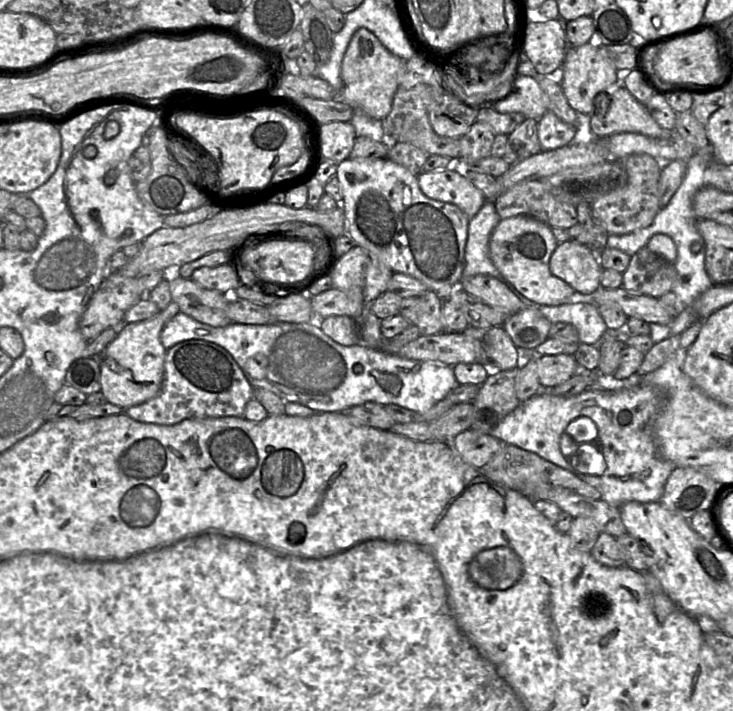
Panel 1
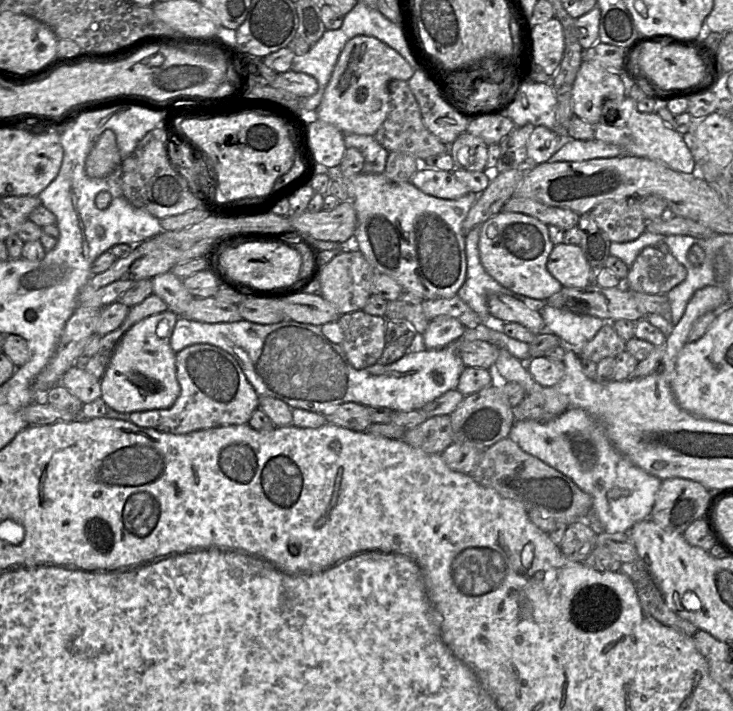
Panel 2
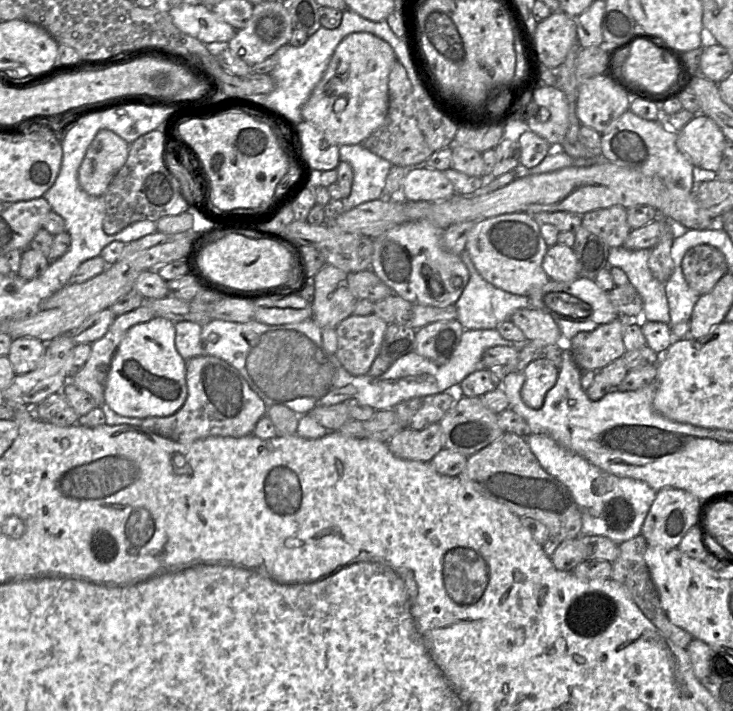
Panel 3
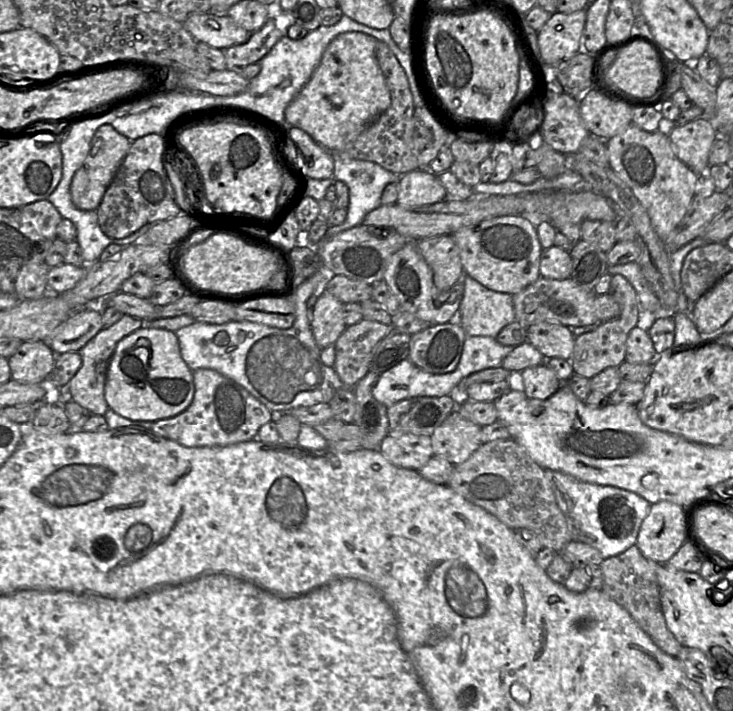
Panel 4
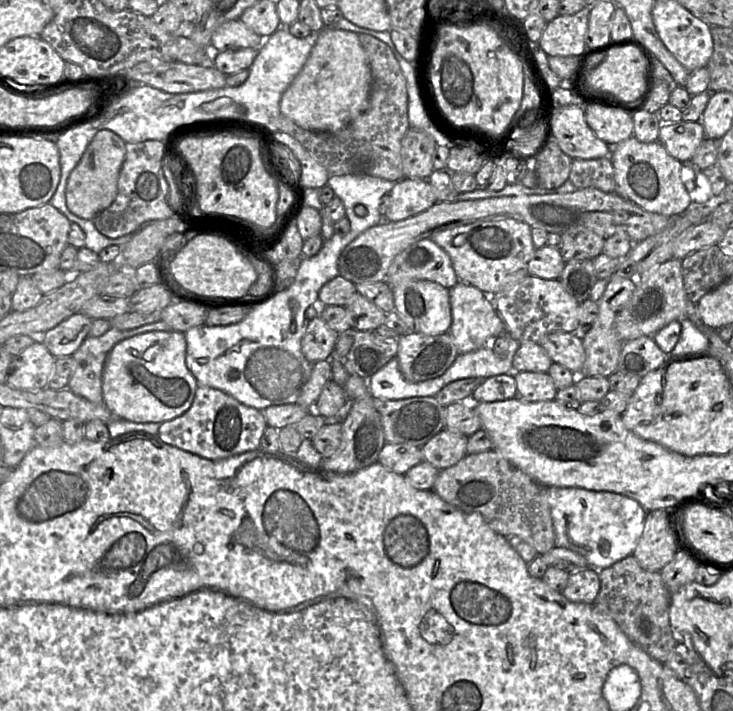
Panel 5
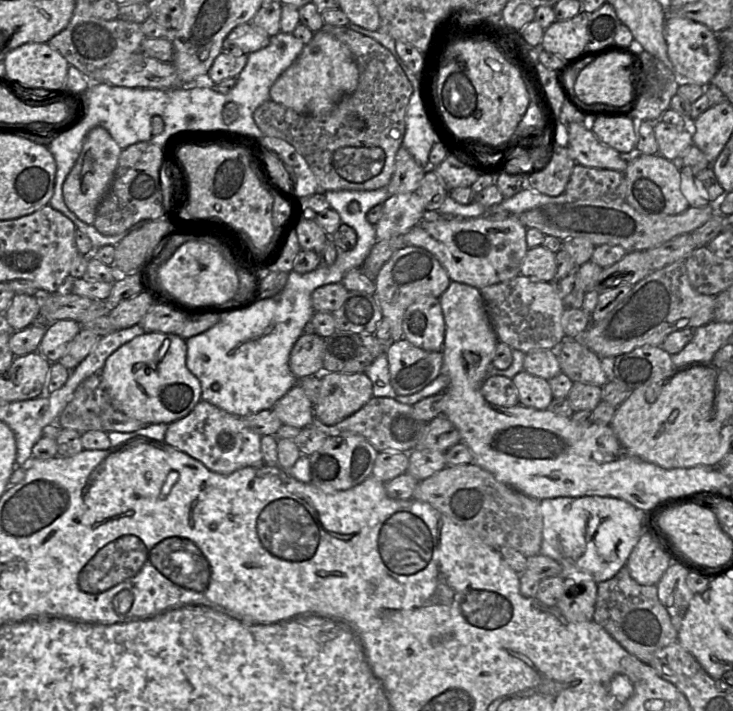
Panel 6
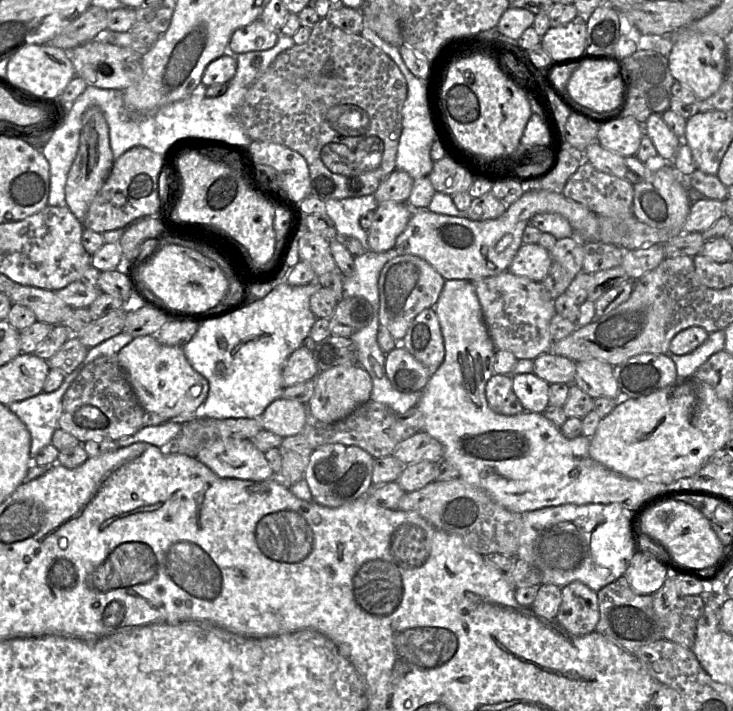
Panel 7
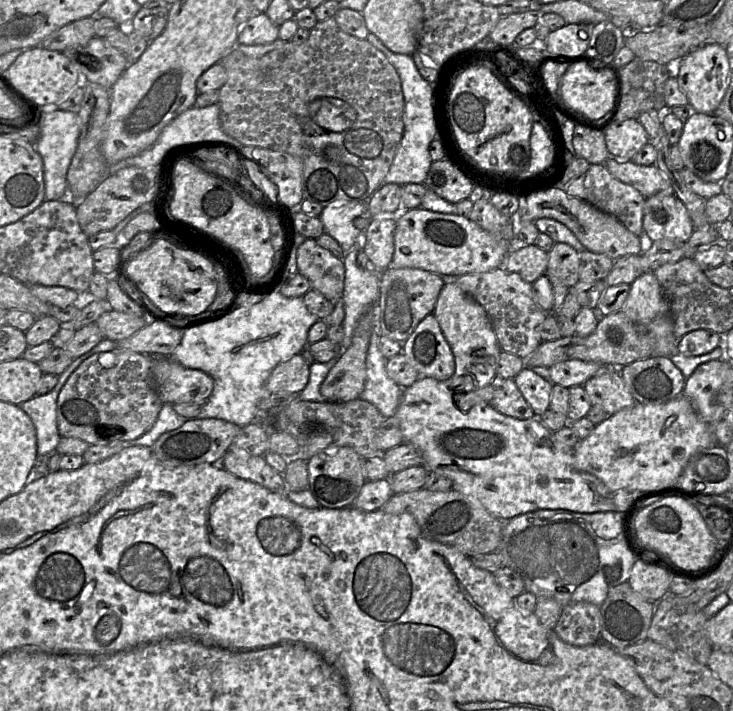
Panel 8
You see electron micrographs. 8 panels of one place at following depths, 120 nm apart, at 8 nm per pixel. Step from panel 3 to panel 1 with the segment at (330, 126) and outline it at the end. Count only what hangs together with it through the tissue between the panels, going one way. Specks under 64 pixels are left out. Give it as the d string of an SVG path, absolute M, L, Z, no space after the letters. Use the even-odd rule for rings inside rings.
M359 28L351 38L342 60L343 87L339 92L339 98L355 111L362 111L376 120L383 120L392 109L401 66L400 57L393 55L371 31Z

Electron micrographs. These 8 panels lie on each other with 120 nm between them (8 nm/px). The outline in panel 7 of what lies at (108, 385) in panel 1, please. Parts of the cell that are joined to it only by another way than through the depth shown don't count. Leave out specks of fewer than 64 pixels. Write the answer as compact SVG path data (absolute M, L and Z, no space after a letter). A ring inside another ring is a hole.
M139 336L134 337L117 353L117 361L127 373L145 412L154 412L161 416L197 413L206 400L209 383L192 368L182 348L164 345L154 336Z

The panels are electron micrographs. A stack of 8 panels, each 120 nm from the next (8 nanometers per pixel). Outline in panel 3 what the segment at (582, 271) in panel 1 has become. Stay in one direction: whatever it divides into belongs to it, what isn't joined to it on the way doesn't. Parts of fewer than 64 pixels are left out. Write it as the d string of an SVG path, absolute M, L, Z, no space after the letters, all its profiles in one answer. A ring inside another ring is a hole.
M555 244L544 256L542 267L549 279L570 282L579 277L578 262L572 247Z

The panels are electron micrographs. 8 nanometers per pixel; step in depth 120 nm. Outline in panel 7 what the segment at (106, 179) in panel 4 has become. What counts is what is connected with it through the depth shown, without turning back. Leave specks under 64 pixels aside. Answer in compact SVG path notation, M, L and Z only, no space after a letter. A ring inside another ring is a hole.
M89 106L82 114L79 147L65 183L67 207L80 222L83 222L91 201L107 179L113 162L109 131L103 112L98 106Z

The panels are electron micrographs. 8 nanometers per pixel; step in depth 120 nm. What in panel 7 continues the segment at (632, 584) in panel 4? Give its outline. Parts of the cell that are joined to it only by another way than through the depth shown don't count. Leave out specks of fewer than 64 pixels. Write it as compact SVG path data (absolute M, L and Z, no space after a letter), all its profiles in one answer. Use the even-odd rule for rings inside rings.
M625 576L606 585L598 595L599 621L595 627L603 635L628 653L633 654L644 645L664 639L663 627L653 608L653 595L636 593Z

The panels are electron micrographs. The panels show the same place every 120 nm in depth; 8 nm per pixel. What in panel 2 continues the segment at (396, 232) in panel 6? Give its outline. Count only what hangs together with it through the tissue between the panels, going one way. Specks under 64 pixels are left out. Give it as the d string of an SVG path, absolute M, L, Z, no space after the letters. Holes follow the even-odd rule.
M440 169L418 170L410 182L423 193L441 199L455 200L470 192L453 172Z

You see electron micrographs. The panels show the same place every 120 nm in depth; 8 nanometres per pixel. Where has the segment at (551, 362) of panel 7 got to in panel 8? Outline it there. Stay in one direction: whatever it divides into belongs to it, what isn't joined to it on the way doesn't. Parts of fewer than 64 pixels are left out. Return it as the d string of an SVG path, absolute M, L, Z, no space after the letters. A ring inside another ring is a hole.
M576 359L568 360L549 367L549 379L552 384L560 385L567 389L583 386L585 382L595 376L603 367L611 366Z

